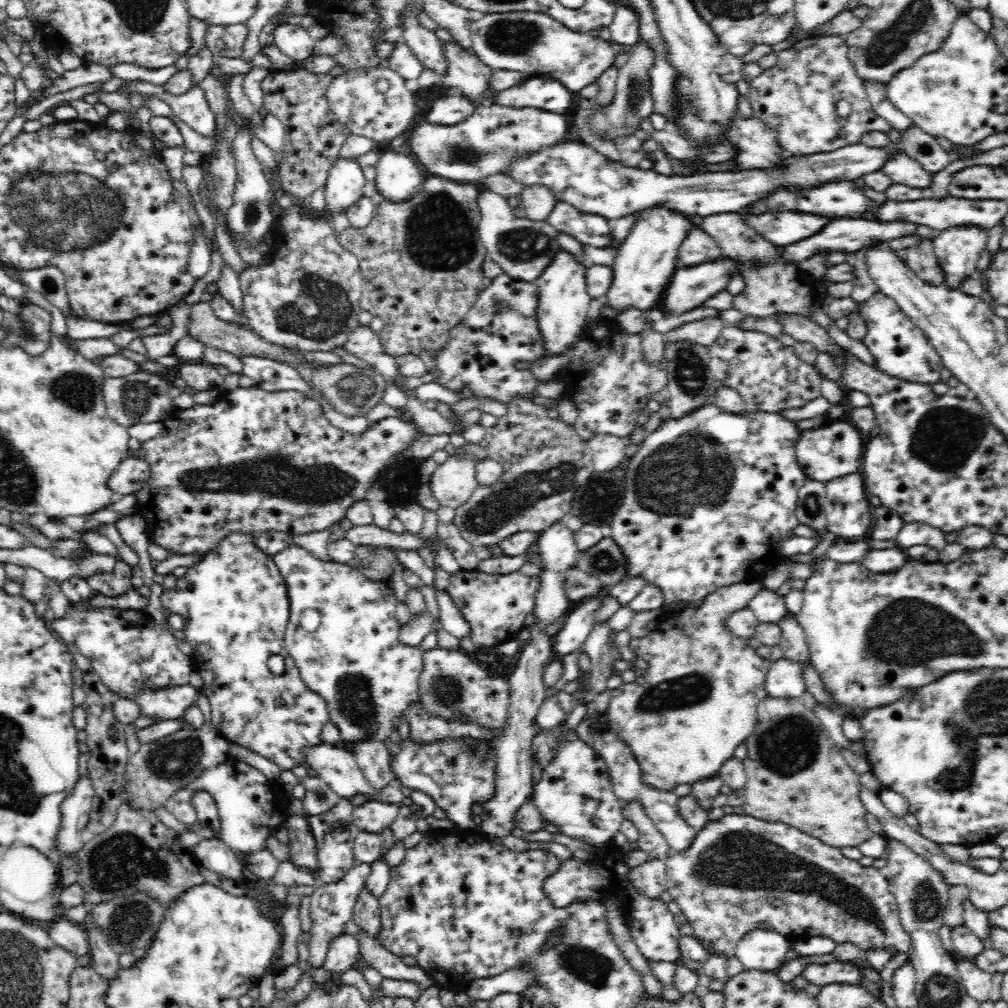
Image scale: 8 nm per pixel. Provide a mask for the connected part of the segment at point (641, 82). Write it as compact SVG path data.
M638 42L633 46L633 51L624 66L618 69L618 78L615 86L615 97L610 105L603 108L602 112L590 112L591 127L596 134L607 134L609 138L633 134L634 128L638 128L640 120L654 113L652 107L652 95L648 89L648 73L646 70L652 66L654 55L646 47L646 44Z

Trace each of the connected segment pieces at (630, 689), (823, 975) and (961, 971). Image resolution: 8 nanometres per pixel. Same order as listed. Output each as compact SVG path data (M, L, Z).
M748 580L746 582L736 583L727 587L718 588L717 591L711 592L702 601L700 606L691 608L689 605L682 608L682 610L666 612L663 618L657 619L655 629L647 636L640 638L631 638L629 647L636 657L642 658L648 667L644 676L638 677L634 682L623 682L618 688L612 689L610 700L607 706L606 715L608 718L606 727L614 731L618 738L622 739L628 747L632 748L632 754L636 756L636 761L642 769L642 783L646 787L654 787L660 791L672 791L678 784L692 784L698 782L698 776L710 778L714 774L718 774L720 766L724 760L734 757L734 748L741 742L744 742L752 732L757 724L757 706L768 695L765 689L765 682L769 666L773 660L756 654L755 649L748 645L748 640L734 636L729 631L725 620L738 609L749 606L750 601L762 590L760 581Z
M834 961L831 963L809 963L800 976L804 977L809 984L828 986L830 984L859 985L863 980L860 970L852 963Z
M958 960L957 976L968 996L980 1002L991 1001L992 973L980 970L970 961Z

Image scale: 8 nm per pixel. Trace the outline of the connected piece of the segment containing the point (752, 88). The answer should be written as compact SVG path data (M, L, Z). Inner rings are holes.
M824 36L807 38L791 44L777 52L774 66L762 70L756 78L749 81L747 95L754 117L769 124L775 131L786 156L790 154L827 153L860 142L864 133L892 130L890 123L874 112L867 97L864 81L856 75L854 65L848 59L848 45L844 36ZM838 102L850 106L848 116L838 114Z

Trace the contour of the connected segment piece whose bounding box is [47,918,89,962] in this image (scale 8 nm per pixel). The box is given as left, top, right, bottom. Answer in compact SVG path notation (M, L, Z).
M60 918L48 926L47 933L58 946L78 956L82 962L88 958L88 937L80 924Z

